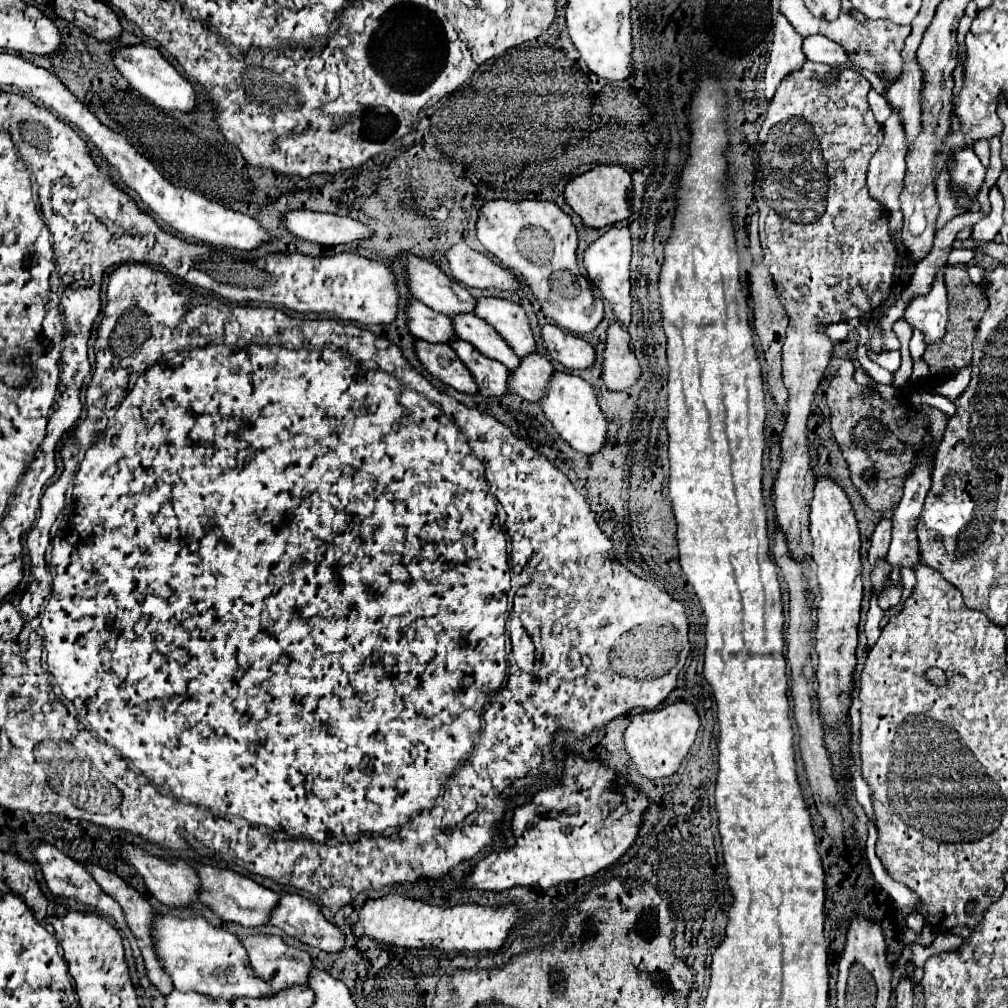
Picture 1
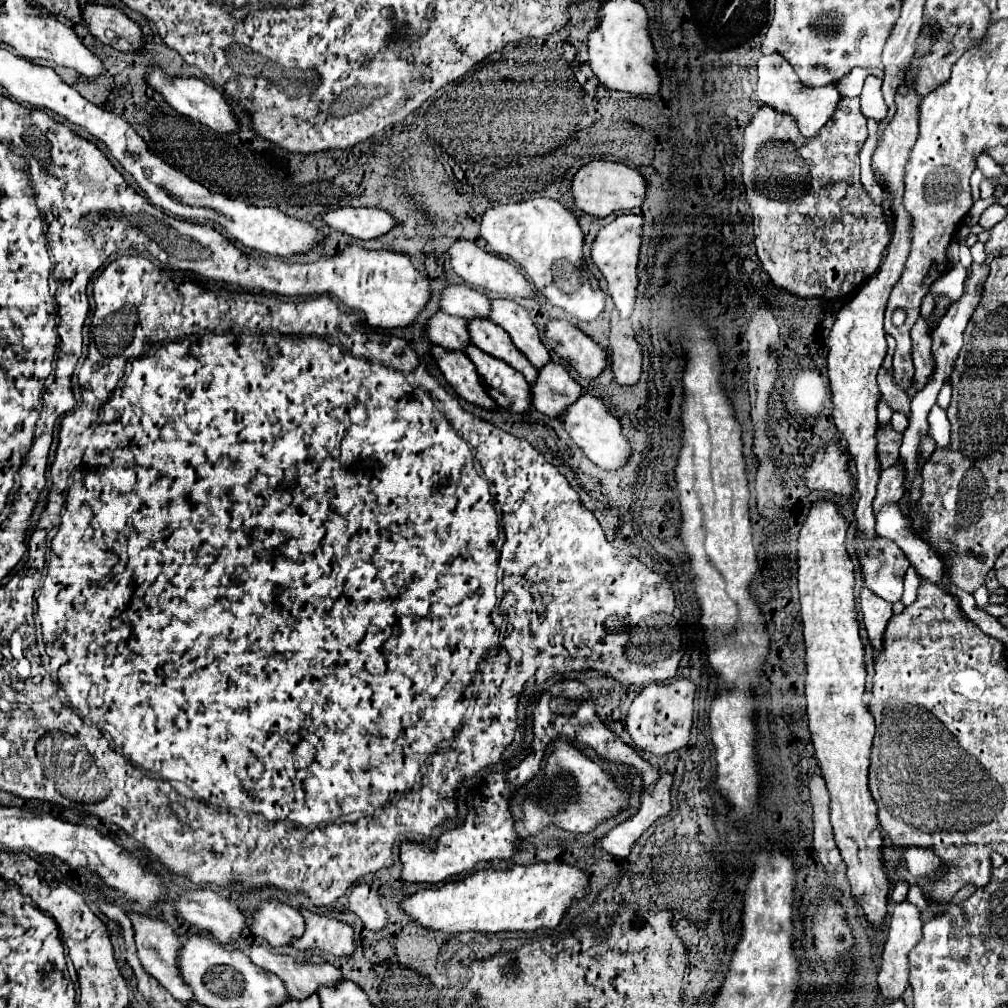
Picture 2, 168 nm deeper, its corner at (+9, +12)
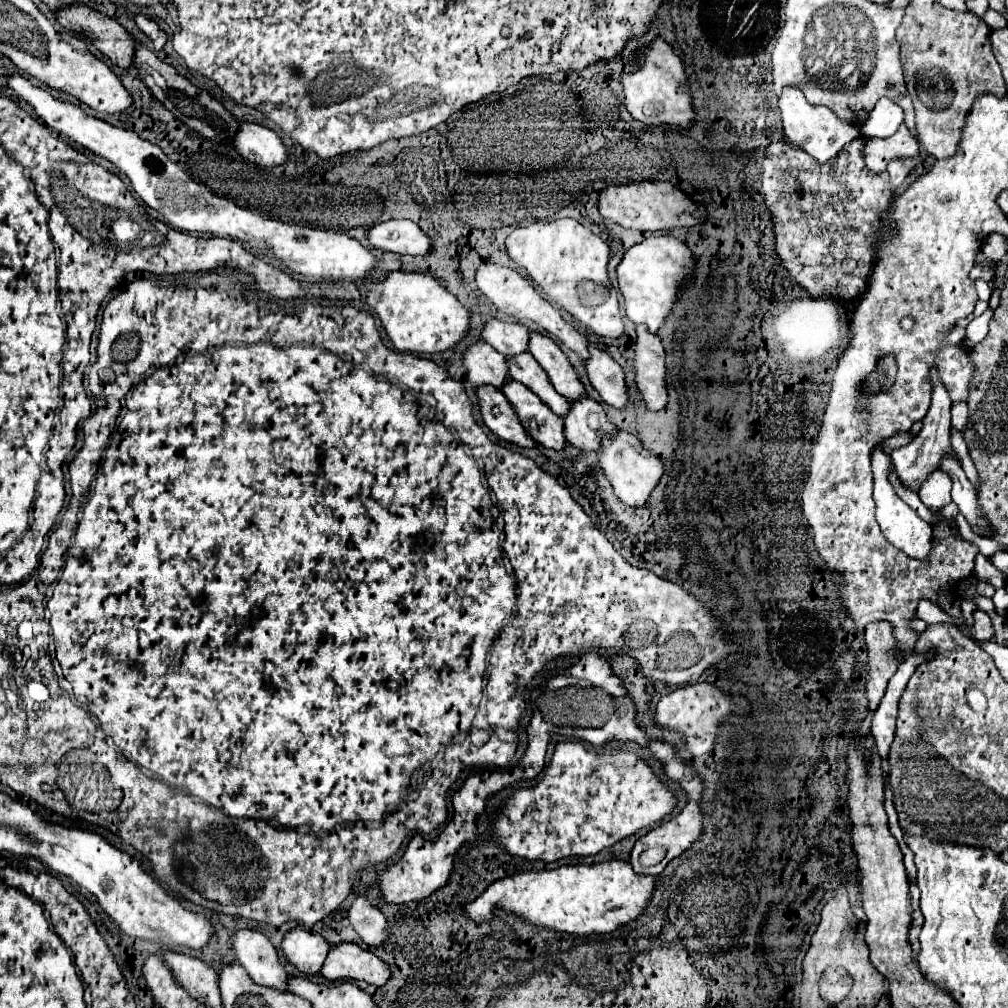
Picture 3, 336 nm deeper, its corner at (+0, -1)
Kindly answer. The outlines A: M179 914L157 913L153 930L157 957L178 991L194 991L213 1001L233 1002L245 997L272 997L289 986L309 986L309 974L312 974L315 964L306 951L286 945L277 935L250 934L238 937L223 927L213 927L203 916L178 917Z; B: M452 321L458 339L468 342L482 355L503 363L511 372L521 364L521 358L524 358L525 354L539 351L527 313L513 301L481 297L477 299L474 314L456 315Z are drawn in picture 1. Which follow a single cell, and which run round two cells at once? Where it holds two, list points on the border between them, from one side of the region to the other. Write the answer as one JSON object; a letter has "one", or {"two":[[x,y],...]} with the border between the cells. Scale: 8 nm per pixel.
{"A":{"two":[[240,937],[239,941],[248,955],[248,960],[253,970],[276,992]]},"B":{"two":[[474,314],[485,320],[520,358]]}}

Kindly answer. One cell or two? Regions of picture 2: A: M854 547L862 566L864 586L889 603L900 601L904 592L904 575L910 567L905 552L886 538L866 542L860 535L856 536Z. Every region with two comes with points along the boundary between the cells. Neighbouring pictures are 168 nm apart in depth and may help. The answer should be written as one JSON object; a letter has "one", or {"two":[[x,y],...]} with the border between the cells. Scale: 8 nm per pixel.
{"A":"one"}

